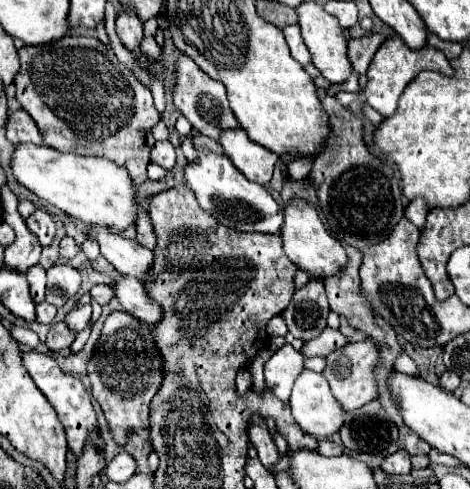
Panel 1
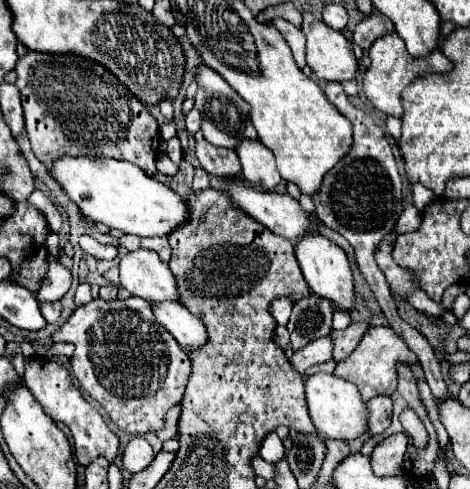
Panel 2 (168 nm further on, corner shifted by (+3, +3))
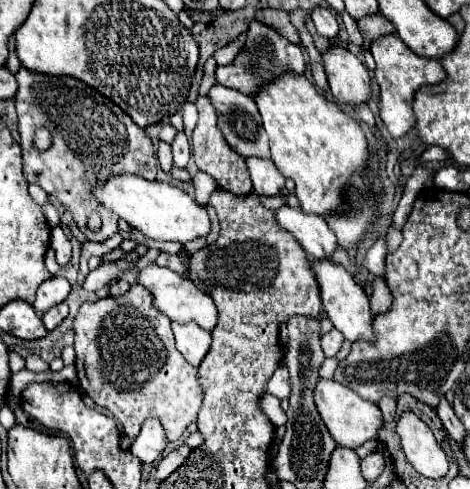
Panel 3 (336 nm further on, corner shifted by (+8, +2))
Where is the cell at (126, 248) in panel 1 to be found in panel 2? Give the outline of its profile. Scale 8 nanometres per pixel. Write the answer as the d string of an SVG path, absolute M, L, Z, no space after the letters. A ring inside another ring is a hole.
M133 250L121 256L119 282L133 296L151 302L179 300L177 282L169 266L151 250Z

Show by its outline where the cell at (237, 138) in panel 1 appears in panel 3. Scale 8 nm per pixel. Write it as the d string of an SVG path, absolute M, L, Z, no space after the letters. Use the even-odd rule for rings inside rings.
M248 157L246 165L250 171L250 179L254 183L254 193L272 197L272 195L278 195L280 189L284 189L286 177L276 169L276 165L270 159Z

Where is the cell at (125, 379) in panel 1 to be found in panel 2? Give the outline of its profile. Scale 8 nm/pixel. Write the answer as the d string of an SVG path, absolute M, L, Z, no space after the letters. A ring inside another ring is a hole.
M131 296L121 302L95 300L85 306L79 306L69 316L69 320L55 330L51 340L75 344L75 348L79 350L79 384L87 390L89 396L93 396L105 408L111 422L121 432L145 434L161 430L165 412L183 398L183 390L191 372L189 358L185 350L177 346L177 340L173 340L171 334L155 322L149 304L143 298Z

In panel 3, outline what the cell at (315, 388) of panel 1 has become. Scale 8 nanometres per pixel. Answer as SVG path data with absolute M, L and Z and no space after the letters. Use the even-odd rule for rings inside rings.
M320 379L318 387L314 391L314 399L316 399L316 407L318 413L322 417L322 421L326 423L328 431L332 433L332 437L336 439L336 443L340 447L350 447L356 449L360 445L364 445L370 439L378 437L378 431L384 427L384 419L380 415L380 407L372 401L360 399L360 395L356 395L352 389L344 387L338 381L328 381L328 379Z

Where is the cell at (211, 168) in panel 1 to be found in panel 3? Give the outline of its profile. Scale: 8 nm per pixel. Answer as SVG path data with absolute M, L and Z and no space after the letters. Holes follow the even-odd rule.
M282 205L276 211L276 219L280 227L290 231L300 241L312 261L330 259L332 253L340 247L334 231L320 215L308 215L300 211L300 207Z

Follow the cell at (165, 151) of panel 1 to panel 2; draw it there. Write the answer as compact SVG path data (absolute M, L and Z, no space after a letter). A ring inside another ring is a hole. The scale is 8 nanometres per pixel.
M177 136L171 138L169 142L165 142L165 154L167 154L175 164L179 164L179 160L181 160L181 156L183 156L183 150L181 150L181 144L179 144L179 138L177 138Z

